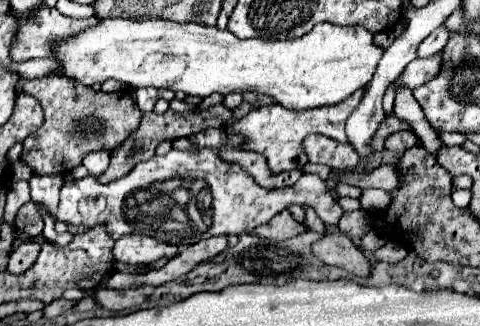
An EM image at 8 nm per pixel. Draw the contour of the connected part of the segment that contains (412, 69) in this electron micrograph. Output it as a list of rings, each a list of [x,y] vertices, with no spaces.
[[[436,52],[436,56],[428,56],[428,58],[416,58],[416,60],[412,60],[412,64],[408,64],[408,68],[400,76],[398,84],[406,84],[410,90],[414,90],[414,88],[426,84],[428,80],[432,80],[434,76],[438,76],[442,62],[444,62],[442,52]]]

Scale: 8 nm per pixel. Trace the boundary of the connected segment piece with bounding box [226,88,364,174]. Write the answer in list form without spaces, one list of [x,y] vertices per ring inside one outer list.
[[[364,88],[356,90],[350,98],[346,98],[340,104],[334,104],[334,106],[320,106],[320,108],[310,108],[310,110],[290,110],[290,108],[284,108],[282,104],[262,106],[258,110],[248,112],[248,116],[238,120],[234,126],[226,128],[226,132],[240,134],[244,138],[244,148],[262,154],[266,158],[270,170],[276,174],[284,172],[284,170],[302,168],[308,162],[308,156],[304,156],[304,146],[302,146],[306,136],[324,134],[332,140],[348,142],[344,124],[350,116],[352,108],[356,108],[356,104],[360,104],[360,96],[364,96]]]

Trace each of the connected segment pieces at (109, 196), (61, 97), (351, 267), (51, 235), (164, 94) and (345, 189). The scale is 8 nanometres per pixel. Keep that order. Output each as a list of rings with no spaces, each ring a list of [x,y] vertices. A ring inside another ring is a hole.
[[[172,148],[166,156],[154,156],[148,162],[136,164],[128,176],[110,184],[100,184],[94,176],[64,180],[56,220],[82,230],[104,224],[114,240],[122,234],[136,232],[166,244],[190,246],[220,234],[250,234],[256,226],[266,224],[274,214],[292,204],[312,206],[326,224],[338,224],[342,214],[342,208],[330,194],[326,182],[316,174],[302,174],[302,178],[286,190],[268,190],[258,186],[240,164],[222,160],[218,148]]]
[[[42,76],[34,80],[18,80],[18,92],[36,96],[44,108],[44,124],[38,132],[24,140],[20,160],[26,162],[36,176],[62,176],[80,166],[84,156],[94,150],[114,150],[122,144],[136,126],[140,126],[140,110],[132,104],[126,90],[118,92],[94,92],[90,86],[66,76]]]
[[[326,232],[318,242],[312,244],[312,254],[324,264],[344,268],[356,276],[364,278],[370,274],[370,260],[342,232]]]
[[[40,208],[40,212],[42,212],[42,216],[44,216],[44,238],[48,240],[48,242],[56,242],[56,244],[64,244],[64,242],[68,242],[68,238],[60,238],[58,234],[56,234],[56,230],[54,230],[54,218],[52,216],[48,216],[42,208]]]
[[[140,88],[136,90],[136,96],[138,96],[138,108],[142,112],[150,112],[154,102],[164,98],[164,100],[172,100],[172,90],[164,90],[164,88]]]
[[[336,184],[334,192],[336,192],[336,196],[339,196],[339,198],[350,197],[358,199],[361,195],[361,189],[354,188],[354,186],[348,184]]]

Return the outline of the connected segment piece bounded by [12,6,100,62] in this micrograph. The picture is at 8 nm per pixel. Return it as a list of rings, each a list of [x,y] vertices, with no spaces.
[[[40,6],[40,10],[30,20],[18,20],[18,32],[12,44],[12,60],[14,62],[26,62],[32,58],[52,58],[56,56],[56,48],[60,42],[76,36],[76,32],[82,32],[84,28],[96,26],[98,18],[68,18],[60,14],[56,8]]]

